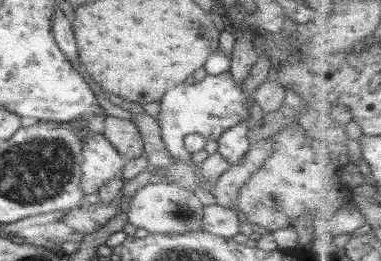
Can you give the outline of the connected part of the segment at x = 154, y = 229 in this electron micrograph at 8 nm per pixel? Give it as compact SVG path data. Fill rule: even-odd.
M157 180L136 190L136 194L129 201L128 222L135 228L147 230L151 234L182 234L201 230L203 214L204 205L193 191Z

